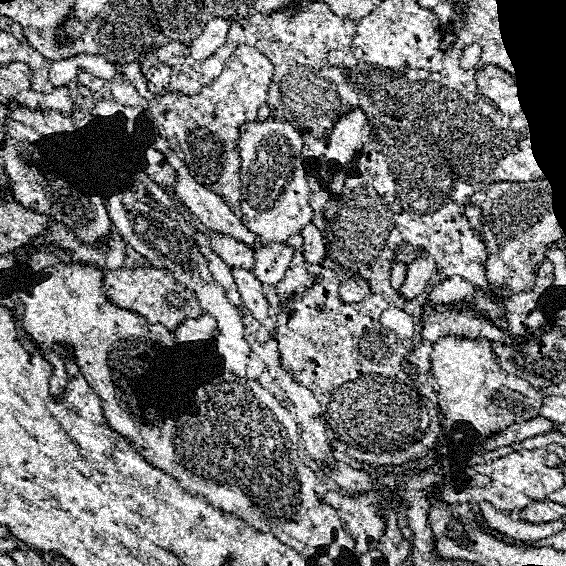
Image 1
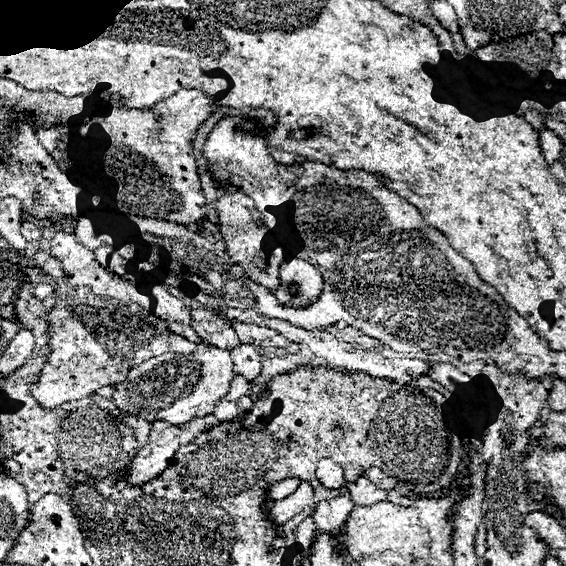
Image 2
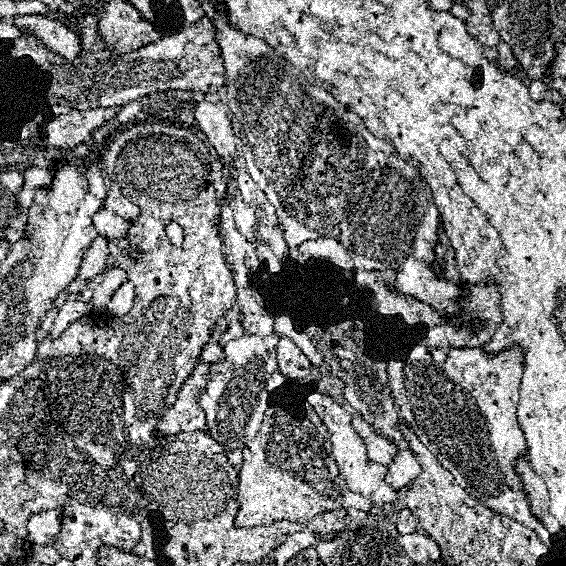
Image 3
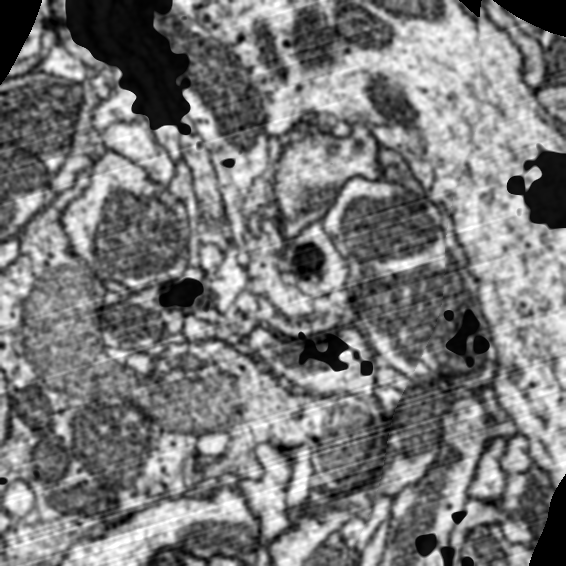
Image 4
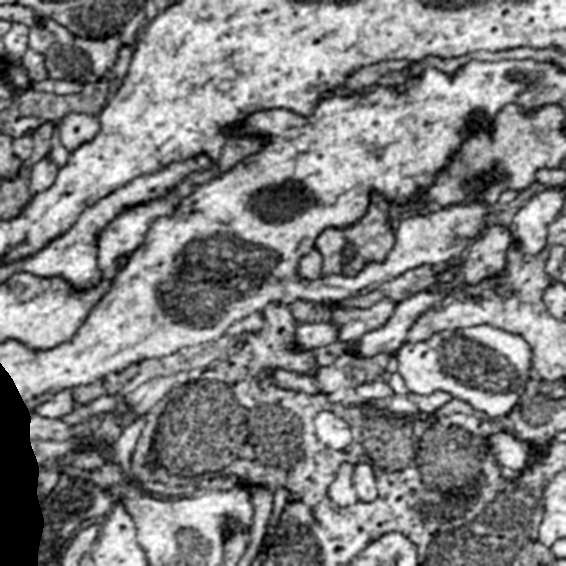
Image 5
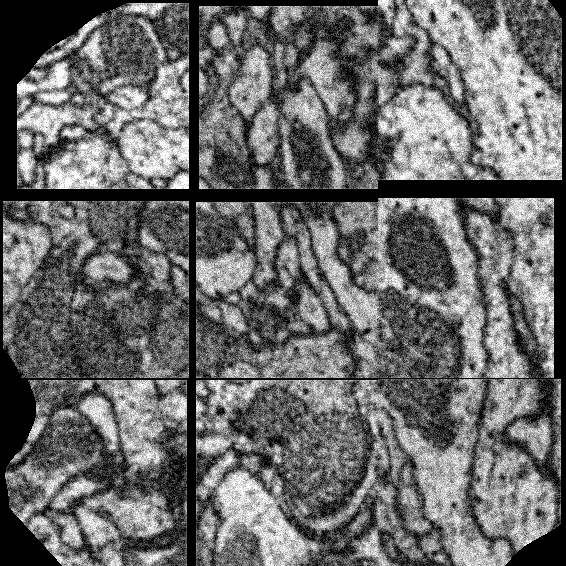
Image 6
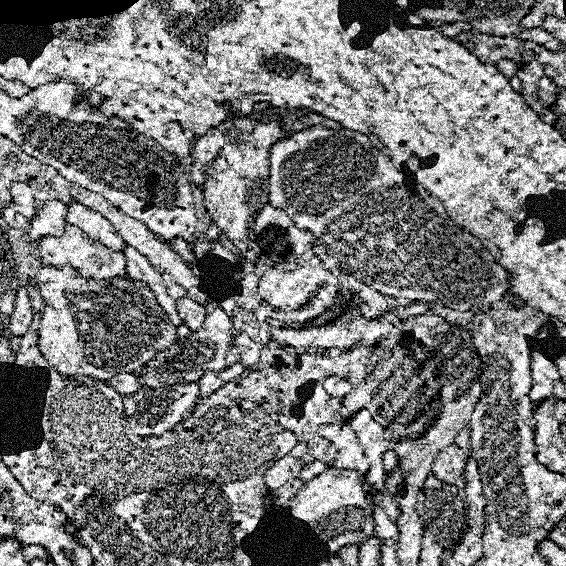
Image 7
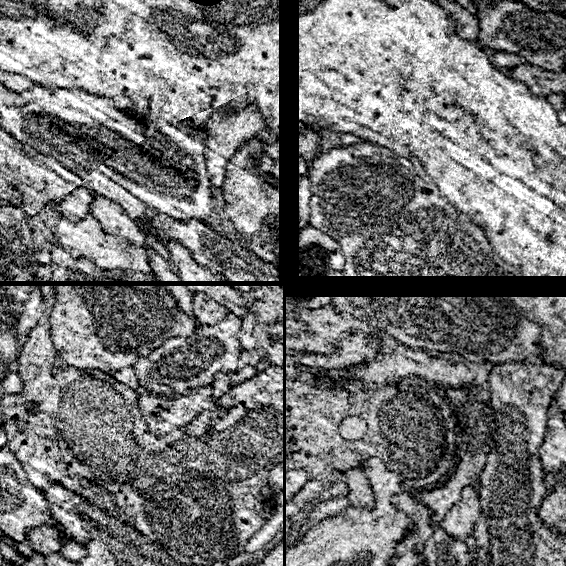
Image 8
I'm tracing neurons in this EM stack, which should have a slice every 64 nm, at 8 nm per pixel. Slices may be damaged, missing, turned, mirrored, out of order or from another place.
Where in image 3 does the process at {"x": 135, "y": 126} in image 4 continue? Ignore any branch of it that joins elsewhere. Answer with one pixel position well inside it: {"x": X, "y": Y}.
{"x": 368, "y": 478}

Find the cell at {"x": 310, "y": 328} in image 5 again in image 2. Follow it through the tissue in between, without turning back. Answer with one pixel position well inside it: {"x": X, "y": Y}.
{"x": 247, "y": 334}

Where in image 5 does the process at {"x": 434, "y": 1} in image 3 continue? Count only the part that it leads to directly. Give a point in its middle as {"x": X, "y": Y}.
{"x": 44, "y": 173}

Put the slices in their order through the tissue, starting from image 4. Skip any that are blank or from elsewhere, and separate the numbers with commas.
4, 7, 8, 3, 2, 1, 6, 5

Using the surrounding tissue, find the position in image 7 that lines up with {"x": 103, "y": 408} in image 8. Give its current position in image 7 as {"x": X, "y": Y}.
{"x": 94, "y": 417}

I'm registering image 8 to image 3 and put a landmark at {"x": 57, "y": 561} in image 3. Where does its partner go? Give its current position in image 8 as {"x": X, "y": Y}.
{"x": 29, "y": 561}

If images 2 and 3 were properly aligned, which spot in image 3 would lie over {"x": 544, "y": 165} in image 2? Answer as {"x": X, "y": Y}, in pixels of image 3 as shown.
{"x": 414, "y": 6}

